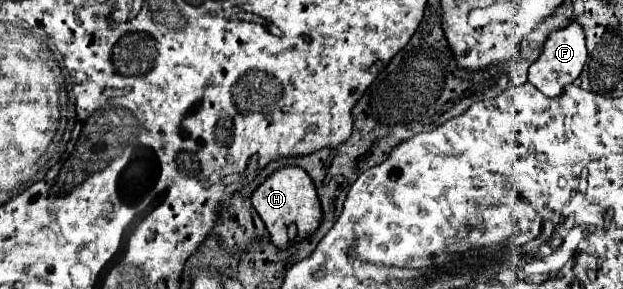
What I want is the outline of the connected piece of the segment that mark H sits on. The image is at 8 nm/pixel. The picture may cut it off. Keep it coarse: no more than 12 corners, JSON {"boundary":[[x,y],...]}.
{"boundary":[[285,165],[251,201],[281,249],[319,227],[311,177]]}

